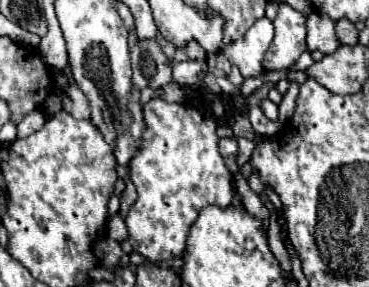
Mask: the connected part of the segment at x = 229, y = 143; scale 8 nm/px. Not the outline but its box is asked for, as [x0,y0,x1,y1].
[219,138,239,172]

